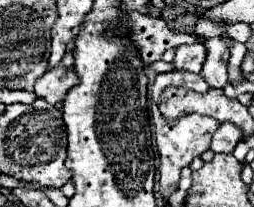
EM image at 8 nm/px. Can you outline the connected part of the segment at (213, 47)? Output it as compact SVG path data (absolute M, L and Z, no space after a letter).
M209 38L209 40L203 40L203 44L207 48L207 58L205 58L201 76L207 80L211 88L225 88L229 48L221 38Z

